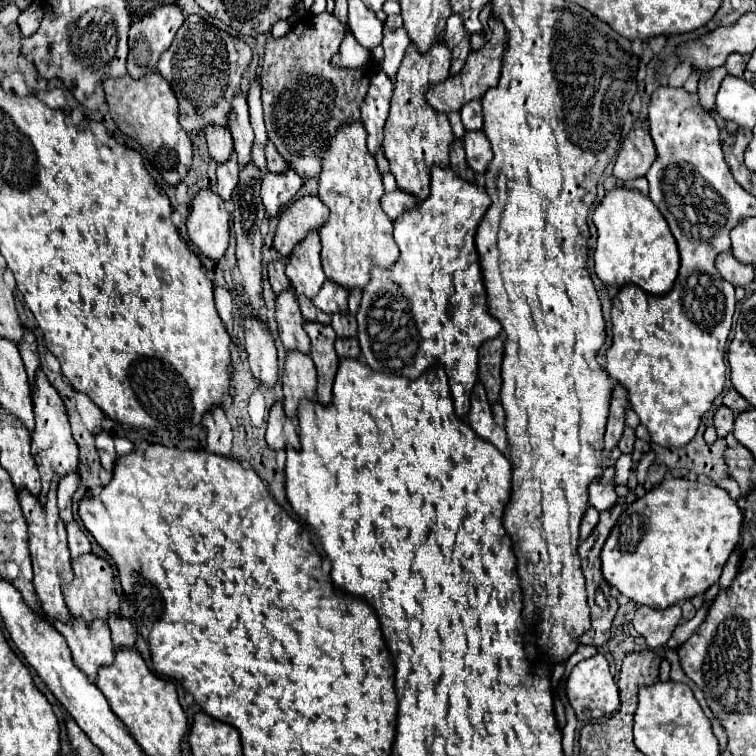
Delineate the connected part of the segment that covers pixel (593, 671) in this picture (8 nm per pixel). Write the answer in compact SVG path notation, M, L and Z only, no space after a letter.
M597 653L581 663L577 663L569 675L569 681L567 681L567 699L571 703L571 707L575 709L575 715L579 721L595 721L595 719L601 719L605 715L611 715L617 711L619 707L619 691L617 691L617 685L615 685L615 679L609 671L609 663L607 659Z

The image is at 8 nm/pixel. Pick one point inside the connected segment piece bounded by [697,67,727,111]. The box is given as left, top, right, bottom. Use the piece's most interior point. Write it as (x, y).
(709, 83)

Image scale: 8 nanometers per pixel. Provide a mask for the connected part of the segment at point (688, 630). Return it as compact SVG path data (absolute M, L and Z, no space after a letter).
M705 603L699 611L697 611L697 615L693 617L693 619L689 619L689 621L685 621L683 625L679 625L675 631L673 631L673 635L671 635L671 639L667 641L667 647L669 649L677 649L681 643L685 643L689 637L691 637L691 633L701 625L701 621L705 619L705 615L707 615L707 609L709 609L709 603Z

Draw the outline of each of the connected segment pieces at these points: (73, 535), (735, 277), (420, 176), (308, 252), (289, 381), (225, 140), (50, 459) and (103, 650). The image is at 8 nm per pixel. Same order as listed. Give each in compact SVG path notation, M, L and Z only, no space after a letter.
M75 521L67 523L67 537L69 537L69 549L71 549L71 557L79 557L85 553L91 553L91 543L85 537L85 533L79 529L79 525Z
M731 251L721 253L721 255L717 257L715 265L717 265L721 277L723 277L725 281L733 283L735 287L737 287L737 285L745 287L745 285L749 285L749 283L753 281L753 265L743 265L743 263L739 263L739 261L733 257Z
M443 41L433 43L433 49L429 49L425 55L421 55L417 47L409 45L393 85L391 111L383 135L383 153L391 165L391 173L397 179L397 187L411 195L417 195L417 201L429 197L431 167L449 167L449 145L455 139L449 119L447 115L433 111L433 107L425 103L427 89L431 87L431 83L445 81L445 77L449 77L449 67L449 49Z
M309 231L309 235L305 235L305 239L291 251L287 263L287 277L297 295L313 299L323 287L327 277L321 267L319 251L321 243L317 231Z
M287 351L285 367L283 367L283 405L285 415L295 417L297 405L303 397L315 399L315 387L317 387L317 375L315 365L309 355L299 351Z
M219 125L205 127L205 139L207 139L207 149L217 163L225 163L233 153L233 139L227 127Z
M37 369L35 375L35 389L33 389L33 411L35 411L35 429L31 433L31 455L37 463L37 469L41 473L41 495L43 503L47 501L47 491L49 491L49 483L53 479L53 475L69 475L71 471L77 469L79 459L77 459L77 443L71 435L71 427L69 427L69 419L65 415L65 403L61 399L61 395L57 393L57 389L47 381L45 373L41 369Z
M71 617L67 623L53 621L55 629L65 637L75 665L91 679L97 679L101 665L113 663L115 647L111 643L111 631L103 619L83 623L83 619Z

